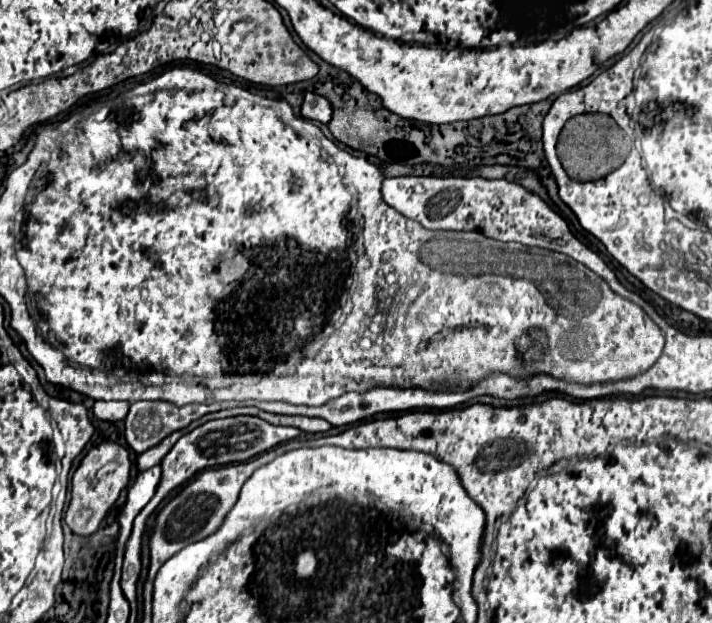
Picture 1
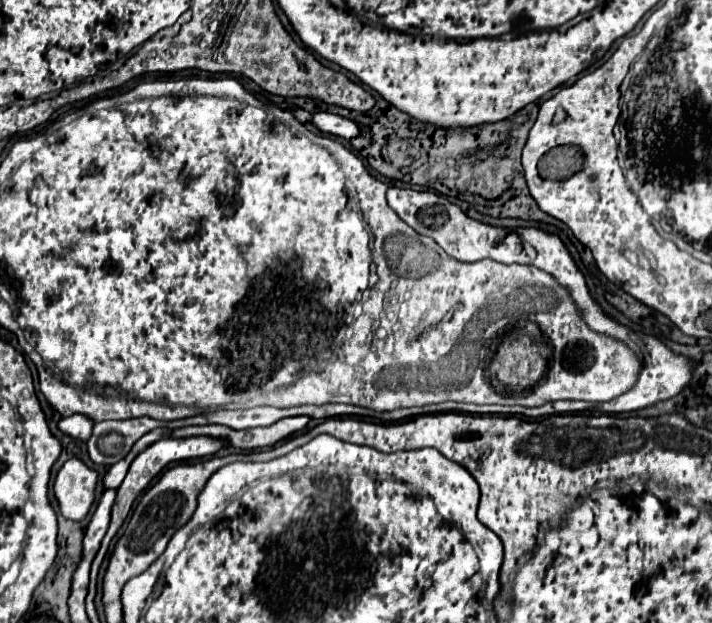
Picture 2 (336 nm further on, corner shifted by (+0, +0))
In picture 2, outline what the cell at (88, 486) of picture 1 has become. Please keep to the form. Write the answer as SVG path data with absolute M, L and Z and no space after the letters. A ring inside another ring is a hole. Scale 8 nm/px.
M79 458L67 460L53 482L61 516L69 520L83 520L93 504L95 486L97 472L87 468Z

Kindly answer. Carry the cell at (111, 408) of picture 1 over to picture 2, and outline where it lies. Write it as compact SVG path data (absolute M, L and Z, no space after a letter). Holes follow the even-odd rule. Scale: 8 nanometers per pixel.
M75 414L75 416L69 416L69 418L61 418L59 424L57 424L57 428L59 428L63 434L67 434L67 436L85 442L85 440L91 436L93 422L87 422L87 416Z

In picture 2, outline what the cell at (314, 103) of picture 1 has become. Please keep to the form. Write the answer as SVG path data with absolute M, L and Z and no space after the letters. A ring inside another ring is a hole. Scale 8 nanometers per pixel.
M317 112L317 114L313 114L313 124L325 134L333 134L333 136L339 136L345 140L359 136L359 126L353 120L337 116L337 114Z

